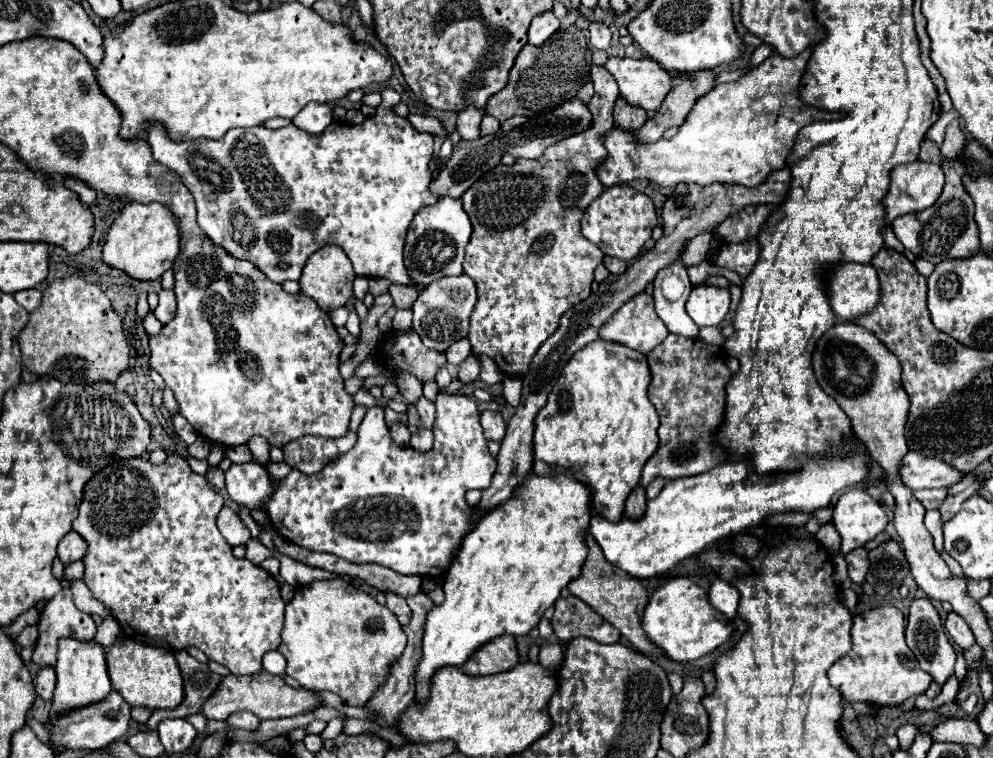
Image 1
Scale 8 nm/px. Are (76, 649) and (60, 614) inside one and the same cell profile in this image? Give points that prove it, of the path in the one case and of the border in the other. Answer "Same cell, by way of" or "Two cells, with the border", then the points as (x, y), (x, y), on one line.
Two cells, with the border (54, 667), (54, 665), (56, 664), (56, 655), (58, 650), (57, 642), (59, 641), (59, 638), (72, 636), (77, 637), (79, 640), (94, 639)

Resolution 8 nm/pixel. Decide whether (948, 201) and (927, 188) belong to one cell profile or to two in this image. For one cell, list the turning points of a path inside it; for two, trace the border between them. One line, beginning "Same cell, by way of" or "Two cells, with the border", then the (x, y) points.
Two cells, with the border (891, 223), (899, 216), (921, 212), (921, 210), (926, 210), (935, 204), (944, 186), (944, 172), (939, 163)

